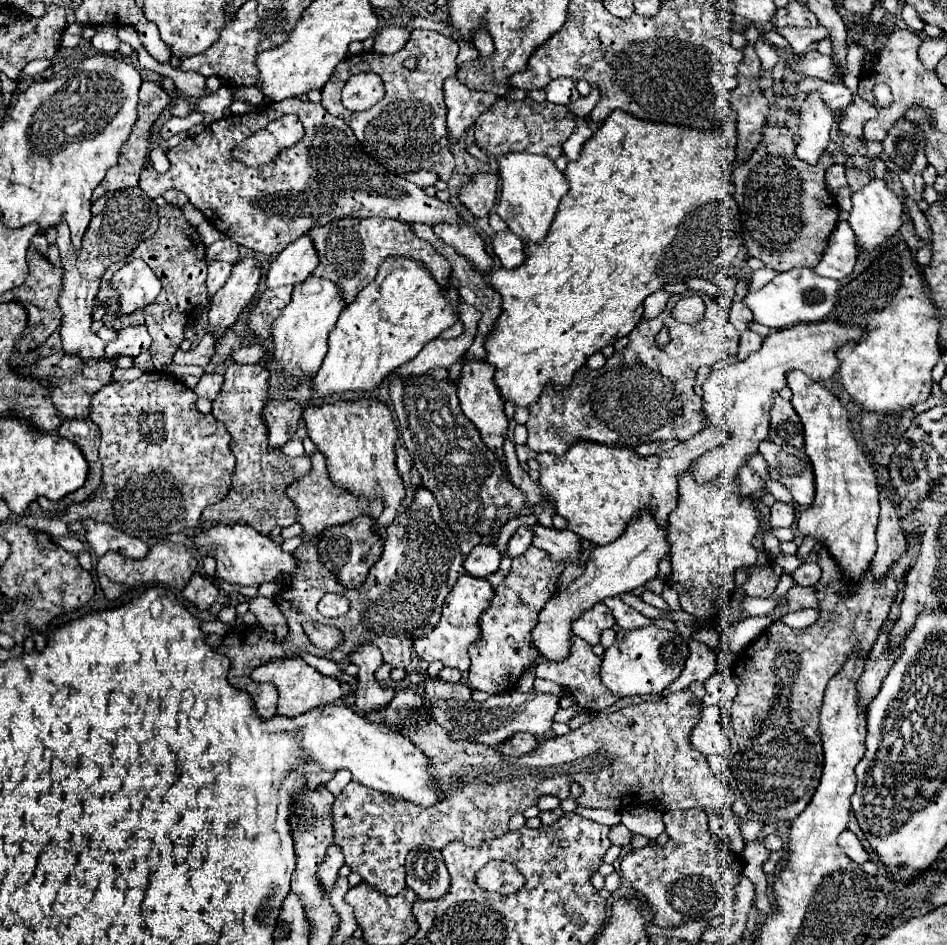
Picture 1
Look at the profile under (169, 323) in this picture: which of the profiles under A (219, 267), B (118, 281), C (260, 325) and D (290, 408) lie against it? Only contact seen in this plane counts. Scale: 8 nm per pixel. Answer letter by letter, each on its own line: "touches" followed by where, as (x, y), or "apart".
A: touches (204, 281)
B: touches (117, 291)
C: apart
D: apart

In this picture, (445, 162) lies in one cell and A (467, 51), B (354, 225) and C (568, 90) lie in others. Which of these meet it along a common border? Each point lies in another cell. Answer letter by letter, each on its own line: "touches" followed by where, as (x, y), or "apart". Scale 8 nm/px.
A: touches (457, 54)
B: apart
C: apart

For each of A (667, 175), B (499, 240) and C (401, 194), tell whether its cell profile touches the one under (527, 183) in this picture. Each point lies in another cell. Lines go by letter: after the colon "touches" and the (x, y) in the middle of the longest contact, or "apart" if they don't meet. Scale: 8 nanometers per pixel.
A: touches (555, 212)
B: touches (516, 235)
C: apart

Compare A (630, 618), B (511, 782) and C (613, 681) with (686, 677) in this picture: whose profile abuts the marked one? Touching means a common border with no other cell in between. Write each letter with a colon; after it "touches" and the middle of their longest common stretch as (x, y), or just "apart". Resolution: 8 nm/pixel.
A: apart
B: touches (675, 692)
C: touches (683, 666)

